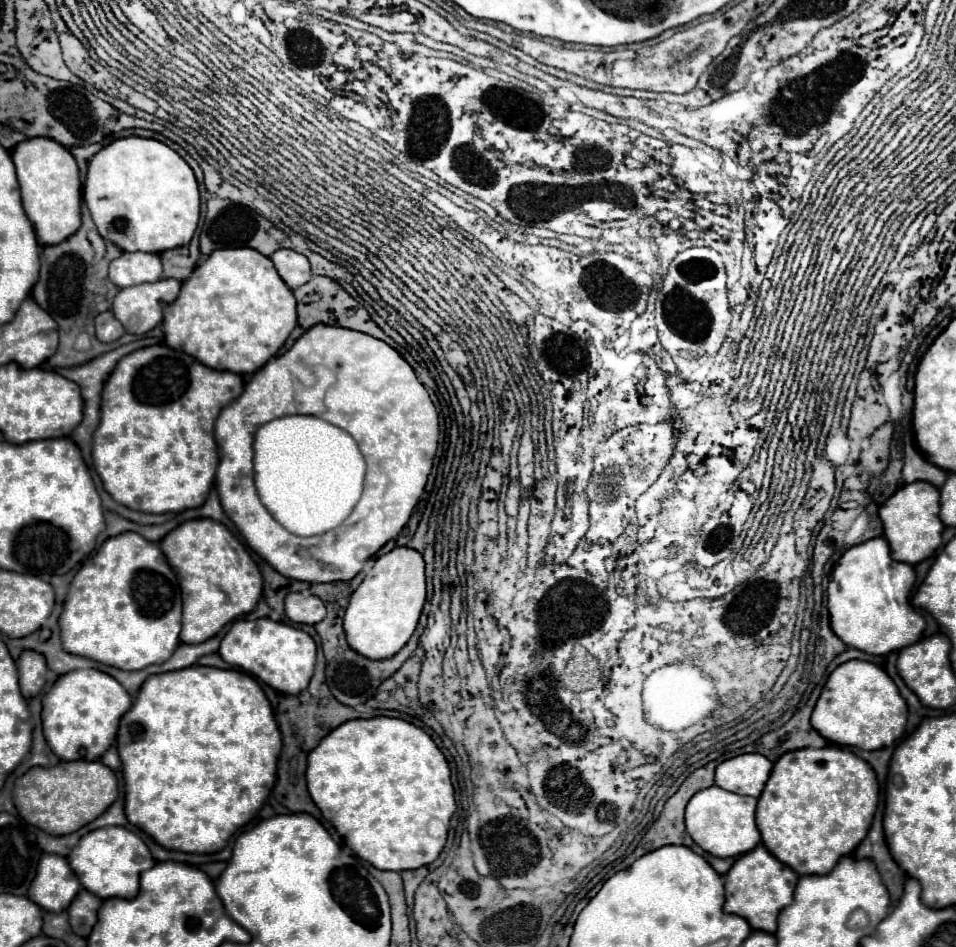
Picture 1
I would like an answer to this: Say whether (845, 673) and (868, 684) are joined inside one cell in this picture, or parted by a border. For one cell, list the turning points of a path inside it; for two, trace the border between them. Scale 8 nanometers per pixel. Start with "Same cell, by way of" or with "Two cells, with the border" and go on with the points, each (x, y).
Same cell, by way of (868, 682)

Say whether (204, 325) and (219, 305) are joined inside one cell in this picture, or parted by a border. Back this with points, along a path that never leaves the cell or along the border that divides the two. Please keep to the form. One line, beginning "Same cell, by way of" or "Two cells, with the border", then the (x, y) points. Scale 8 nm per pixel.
Same cell, by way of (214, 316)

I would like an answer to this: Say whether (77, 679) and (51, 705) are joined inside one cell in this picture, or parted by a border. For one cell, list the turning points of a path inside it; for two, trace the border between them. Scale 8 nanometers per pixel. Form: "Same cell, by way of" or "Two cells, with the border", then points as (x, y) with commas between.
Same cell, by way of (61, 695)

